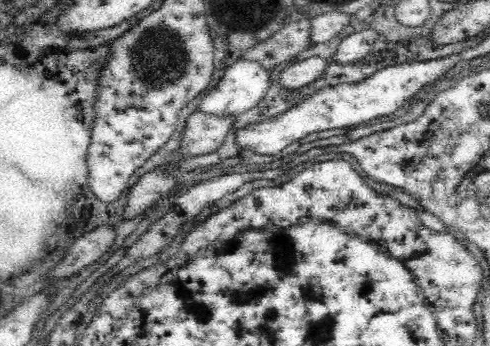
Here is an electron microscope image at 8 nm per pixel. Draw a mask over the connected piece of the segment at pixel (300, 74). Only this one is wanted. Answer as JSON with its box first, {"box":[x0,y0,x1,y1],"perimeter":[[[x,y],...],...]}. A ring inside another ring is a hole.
{"box":[279,56,327,90],"perimeter":[[[312,56],[301,62],[293,63],[281,72],[279,83],[285,90],[301,88],[301,86],[317,80],[325,72],[325,64],[327,64],[327,59],[318,56]]]}

